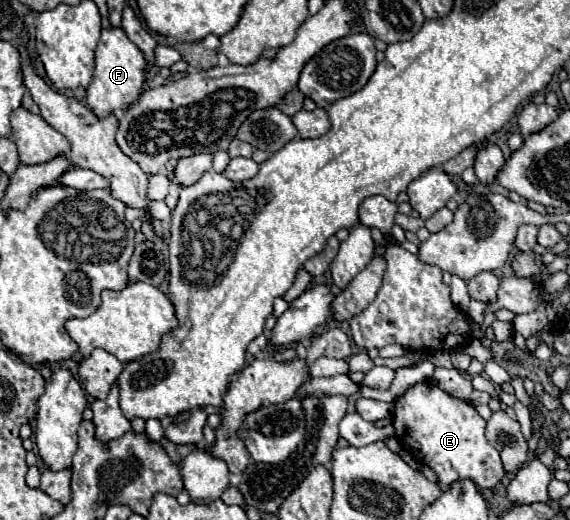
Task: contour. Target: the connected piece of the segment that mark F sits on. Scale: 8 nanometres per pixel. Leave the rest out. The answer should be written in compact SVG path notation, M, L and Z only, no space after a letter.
M122 27L104 29L100 43L96 47L96 69L92 83L86 89L86 105L98 117L104 119L114 109L128 109L144 85L144 53L124 35Z

